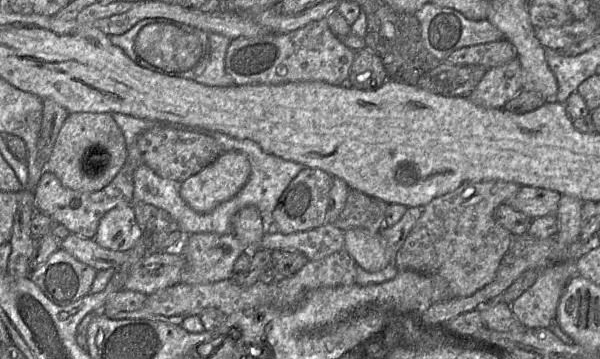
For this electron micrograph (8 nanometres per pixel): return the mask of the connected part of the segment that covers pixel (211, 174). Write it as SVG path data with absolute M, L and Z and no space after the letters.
M238 151L222 153L199 173L181 182L180 196L192 210L208 213L222 202L233 198L243 188L249 179L250 170L250 163L243 153Z

